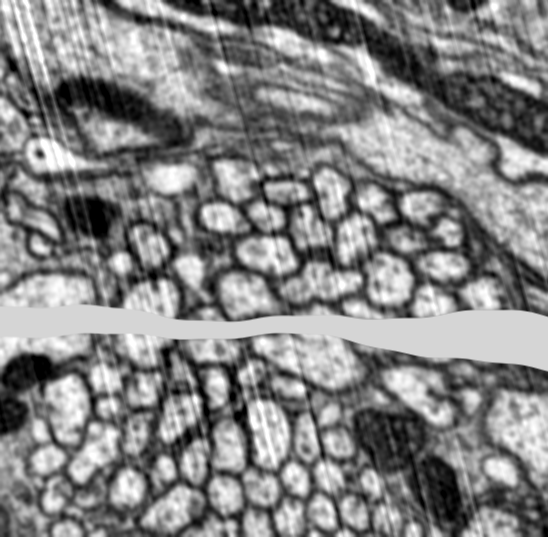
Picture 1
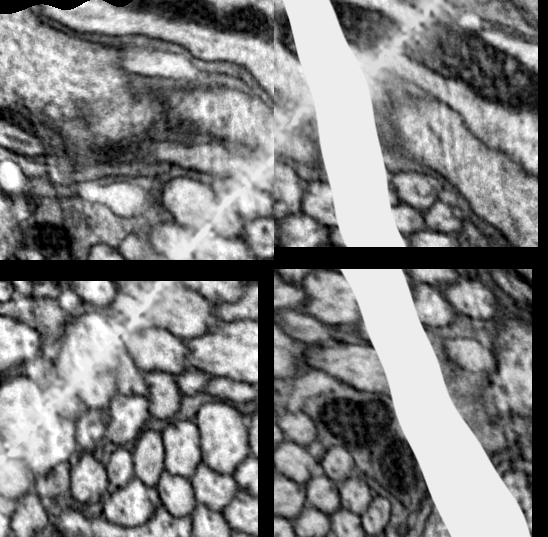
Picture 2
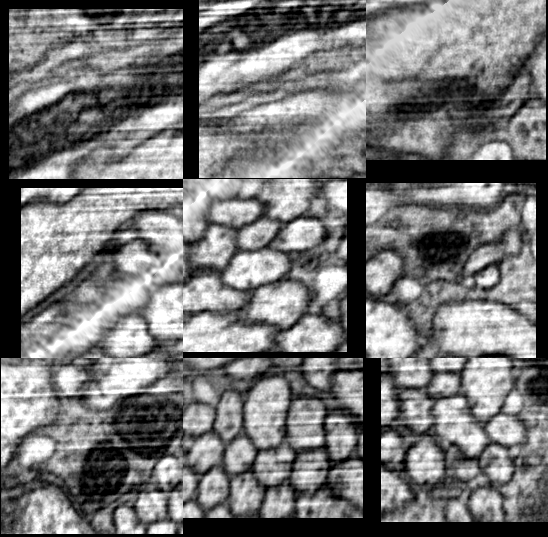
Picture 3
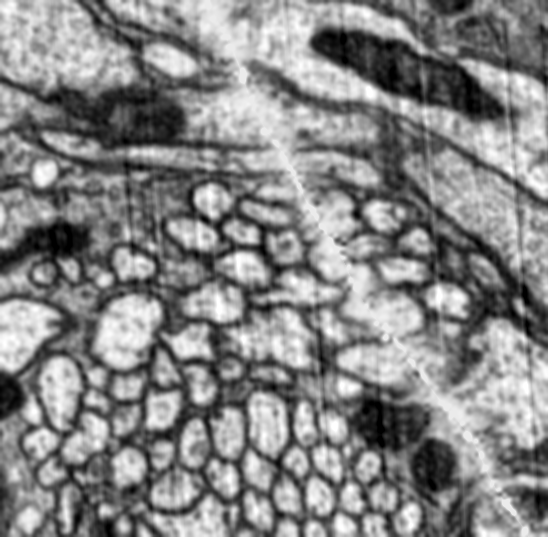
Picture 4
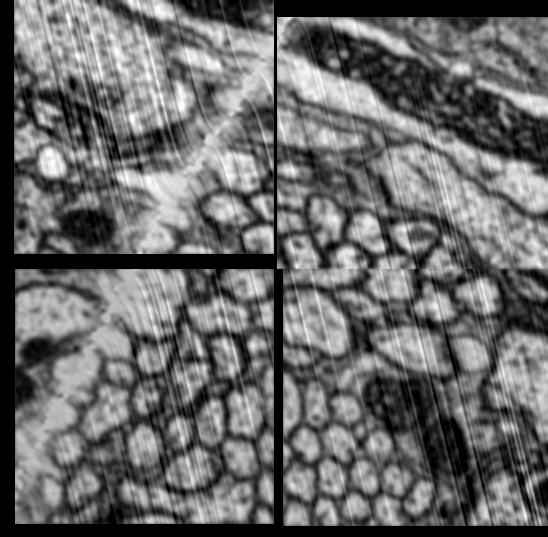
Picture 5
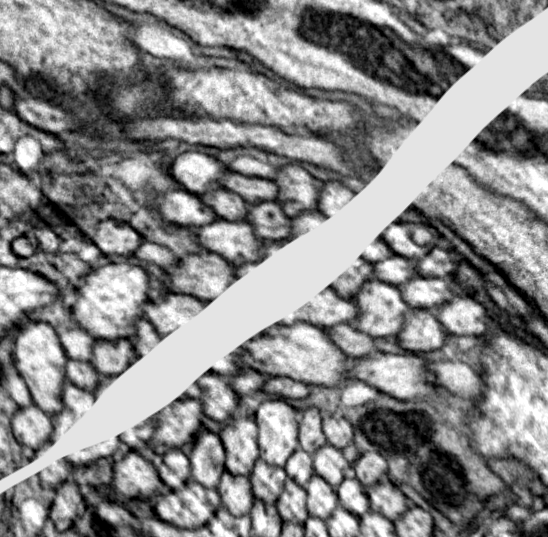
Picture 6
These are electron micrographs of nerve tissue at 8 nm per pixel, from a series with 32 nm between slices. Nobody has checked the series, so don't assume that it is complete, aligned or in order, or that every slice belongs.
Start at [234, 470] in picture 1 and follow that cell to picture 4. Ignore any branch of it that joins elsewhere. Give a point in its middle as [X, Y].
[228, 427]

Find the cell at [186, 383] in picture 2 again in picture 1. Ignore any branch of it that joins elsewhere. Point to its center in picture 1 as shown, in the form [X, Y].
[255, 374]

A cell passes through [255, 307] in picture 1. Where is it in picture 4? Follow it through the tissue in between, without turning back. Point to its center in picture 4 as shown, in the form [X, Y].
[221, 302]

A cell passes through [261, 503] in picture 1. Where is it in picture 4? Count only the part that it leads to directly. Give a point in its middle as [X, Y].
[259, 472]

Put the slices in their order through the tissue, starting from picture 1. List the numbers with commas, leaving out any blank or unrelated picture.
1, 3, 5, 2, 6, 4

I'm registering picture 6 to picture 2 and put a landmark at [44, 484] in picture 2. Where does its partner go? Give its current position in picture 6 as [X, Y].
[84, 476]

